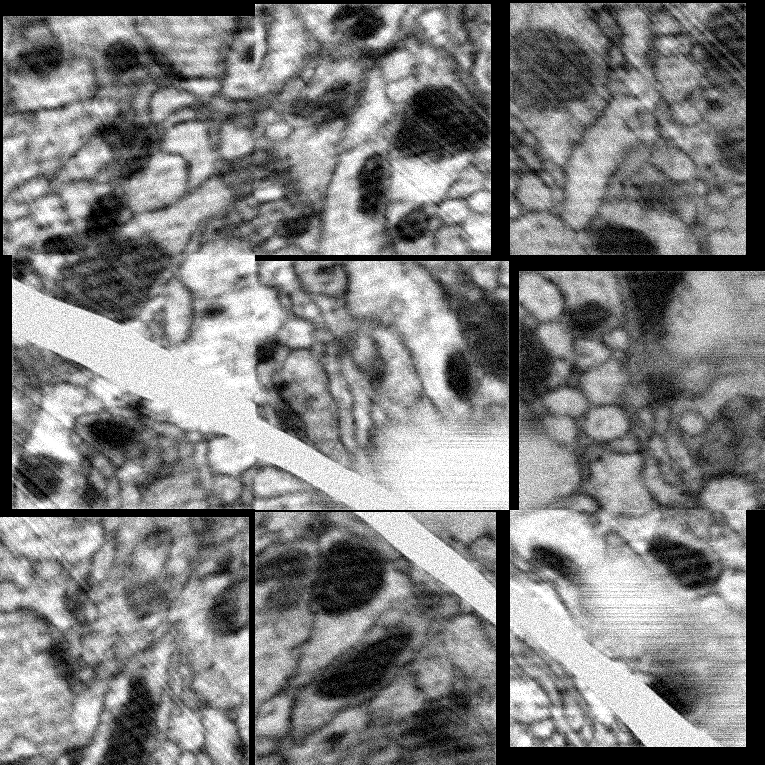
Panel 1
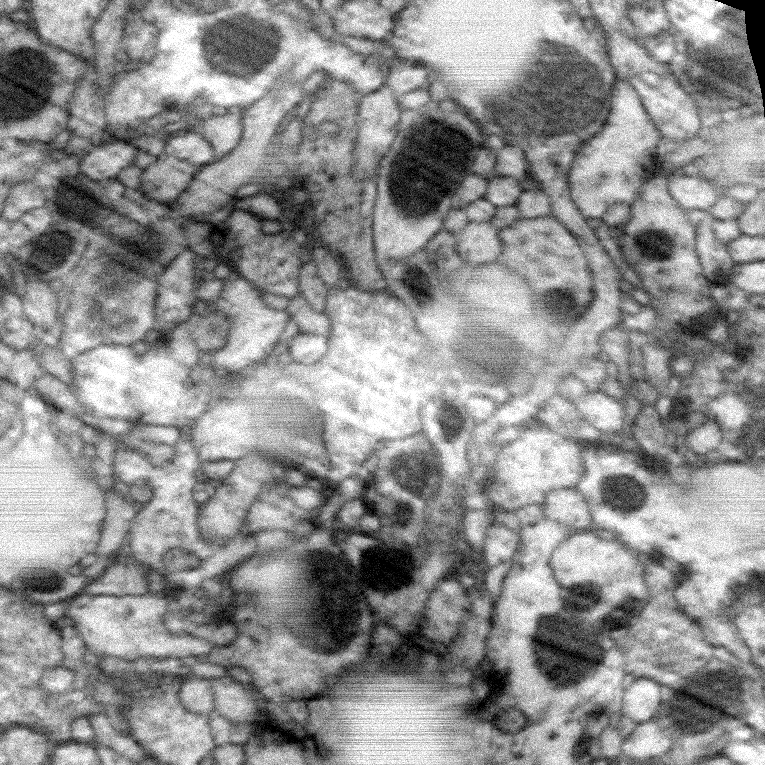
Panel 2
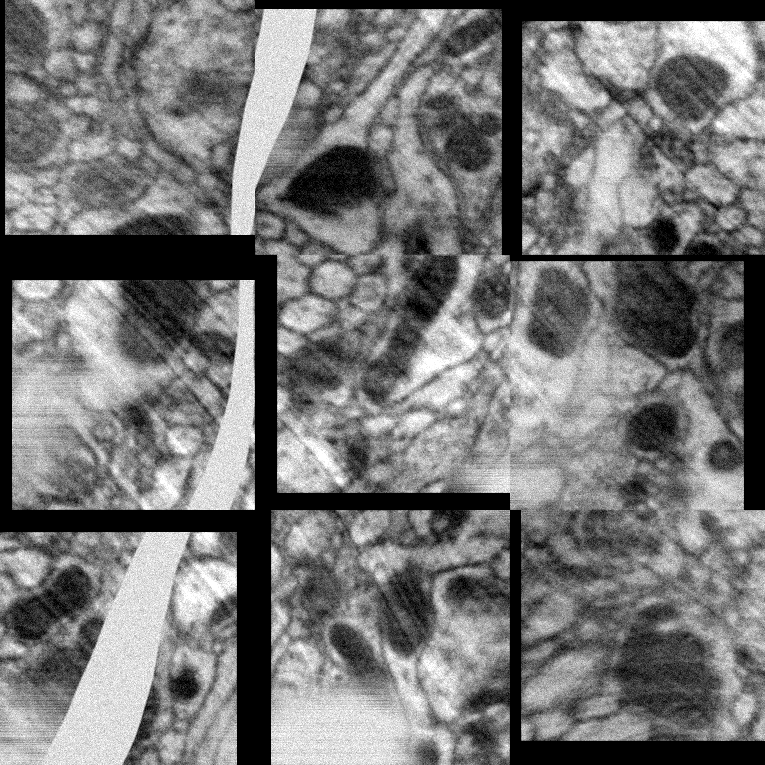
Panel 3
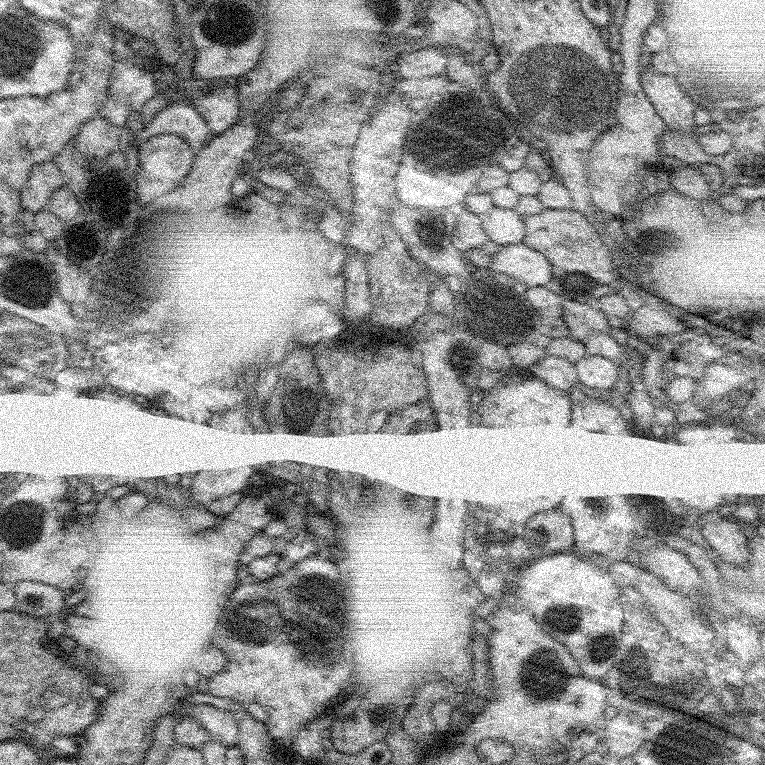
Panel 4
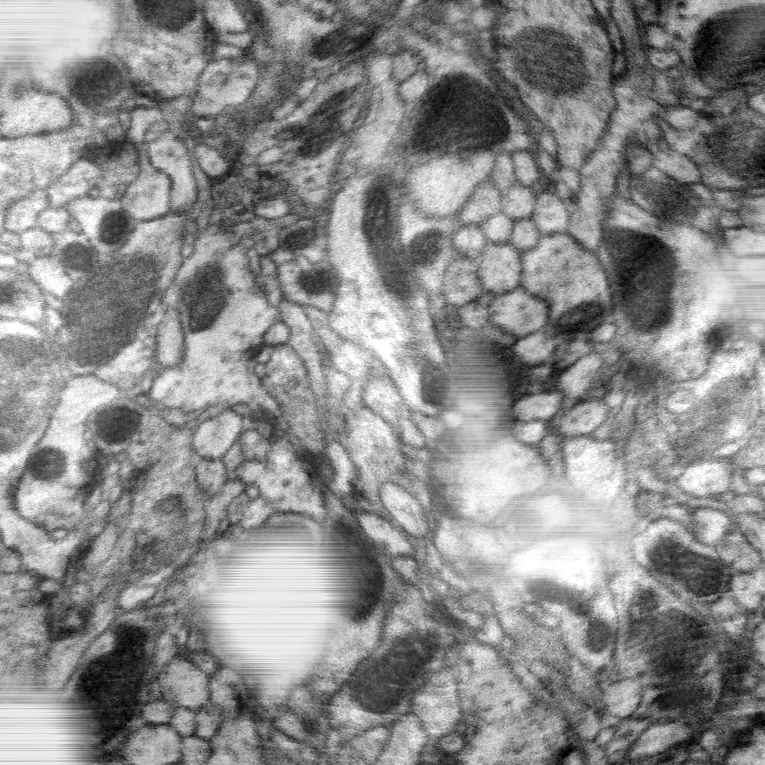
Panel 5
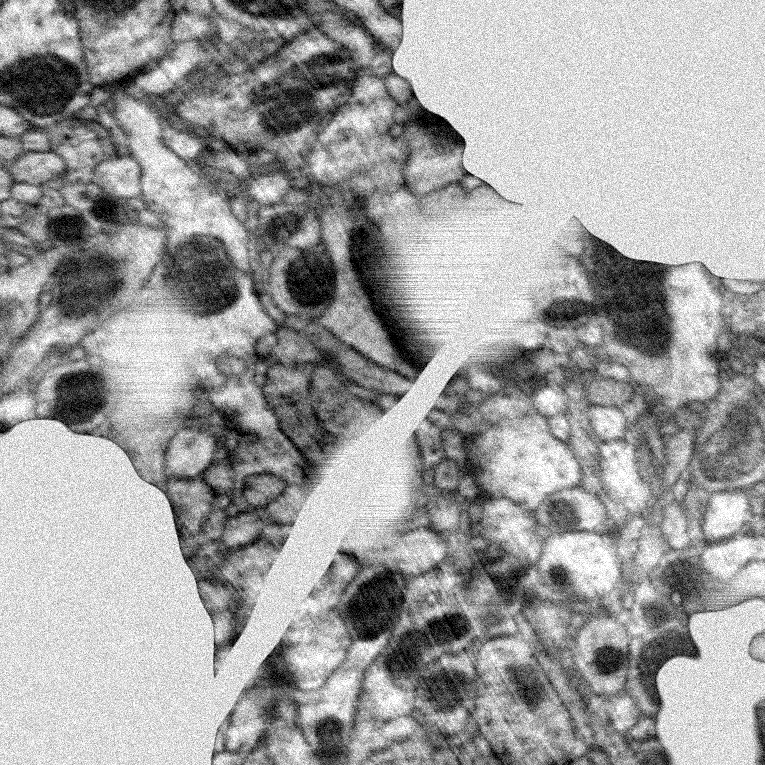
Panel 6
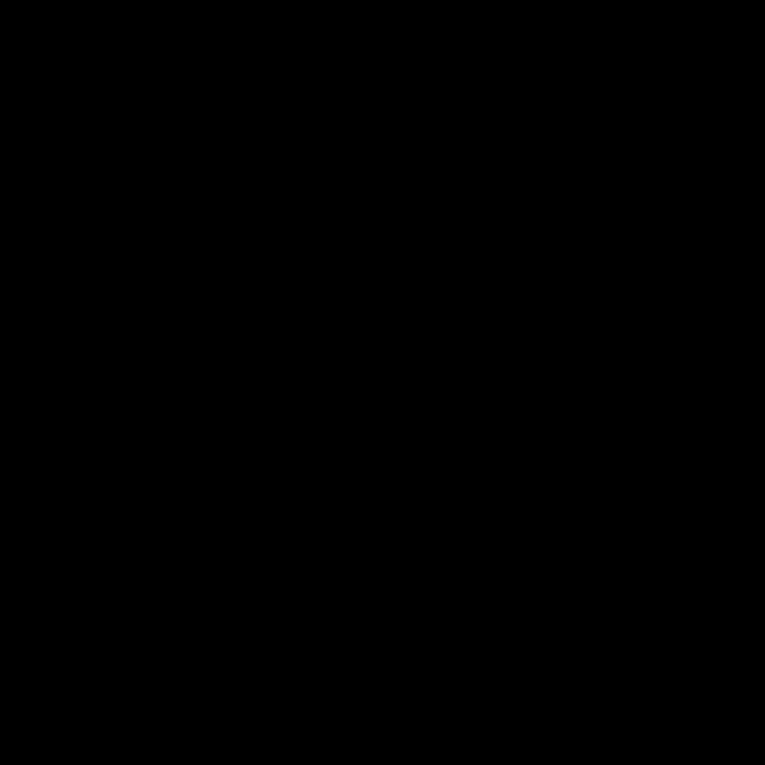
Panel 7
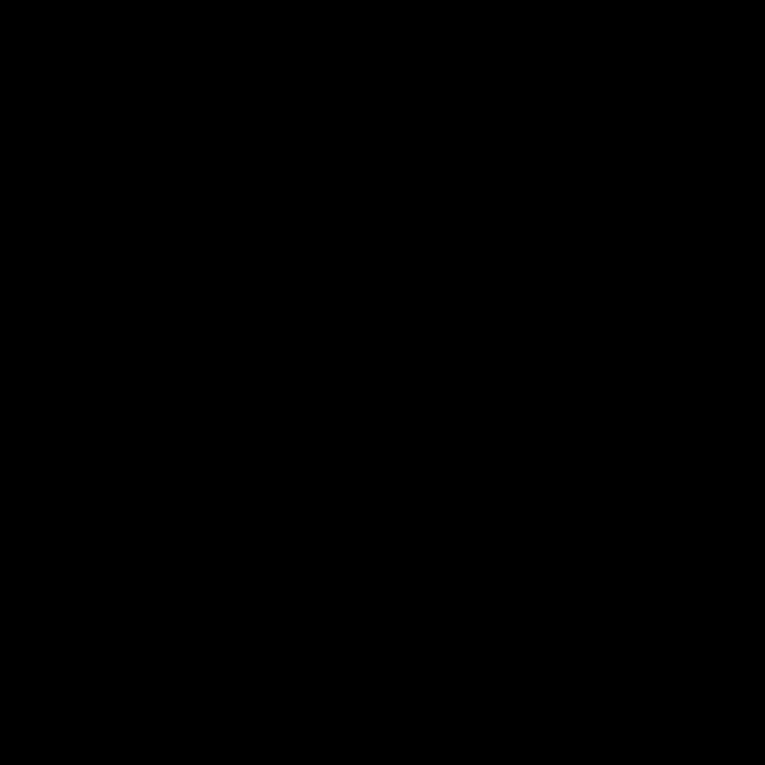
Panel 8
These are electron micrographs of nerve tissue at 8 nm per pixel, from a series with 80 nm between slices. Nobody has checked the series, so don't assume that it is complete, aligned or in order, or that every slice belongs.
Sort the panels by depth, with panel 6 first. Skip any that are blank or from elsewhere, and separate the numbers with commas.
6, 3, 5, 1, 4, 2

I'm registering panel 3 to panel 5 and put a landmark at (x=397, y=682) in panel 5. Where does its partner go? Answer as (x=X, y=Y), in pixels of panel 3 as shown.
(x=364, y=684)

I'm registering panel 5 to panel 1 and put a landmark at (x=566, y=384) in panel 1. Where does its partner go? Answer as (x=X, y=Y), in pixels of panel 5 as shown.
(x=544, y=388)

